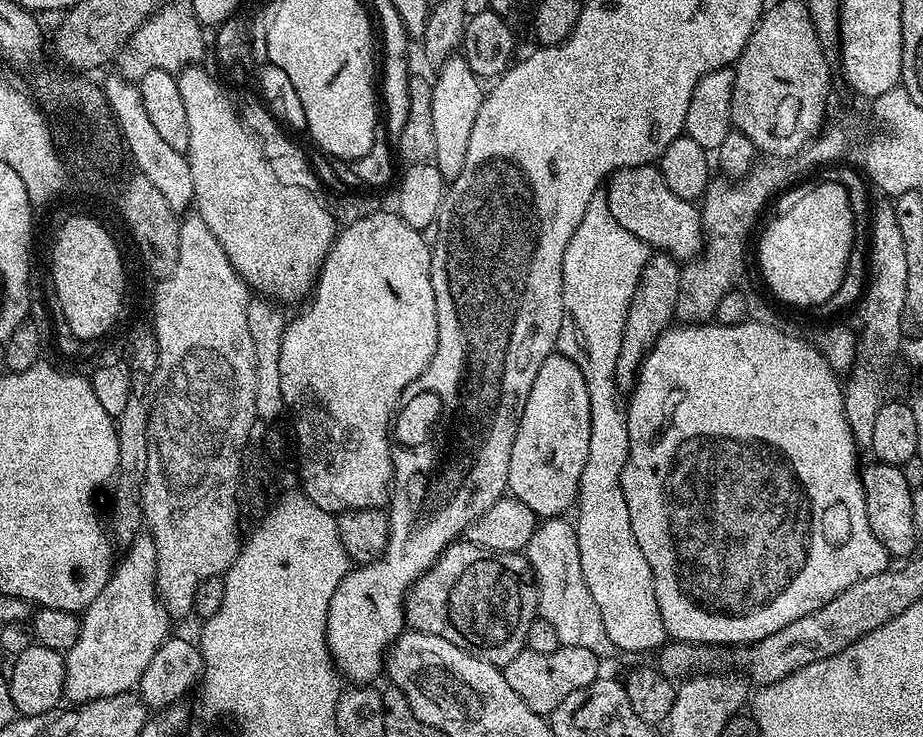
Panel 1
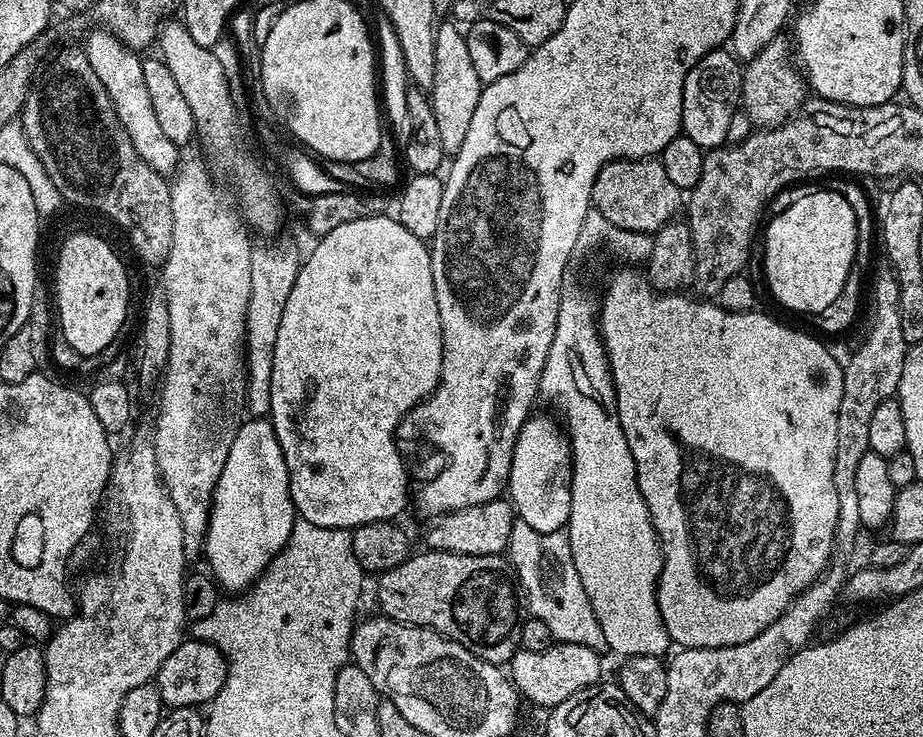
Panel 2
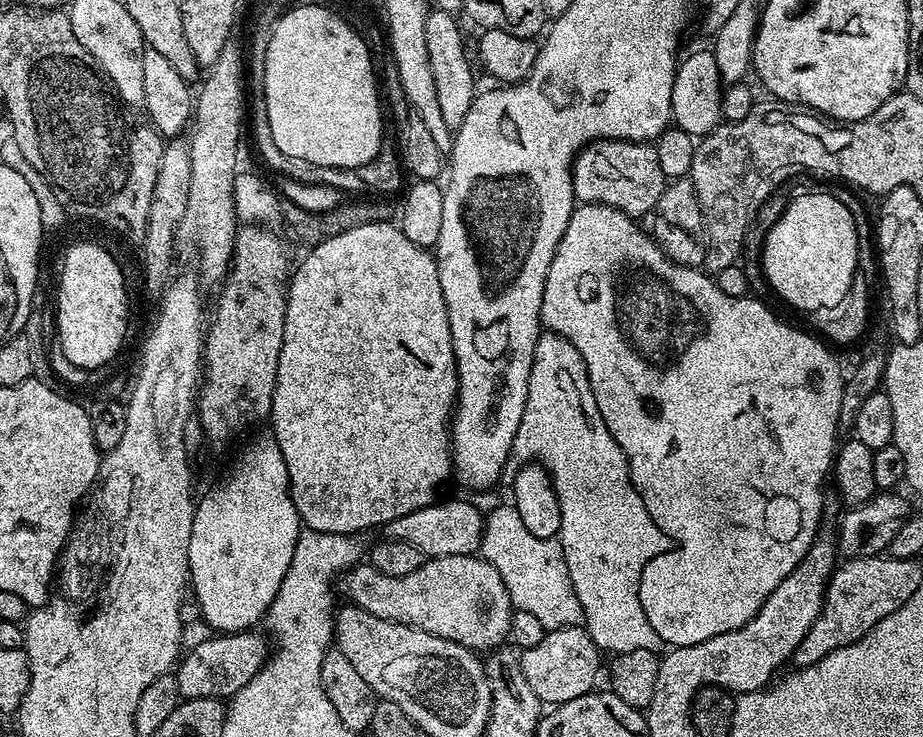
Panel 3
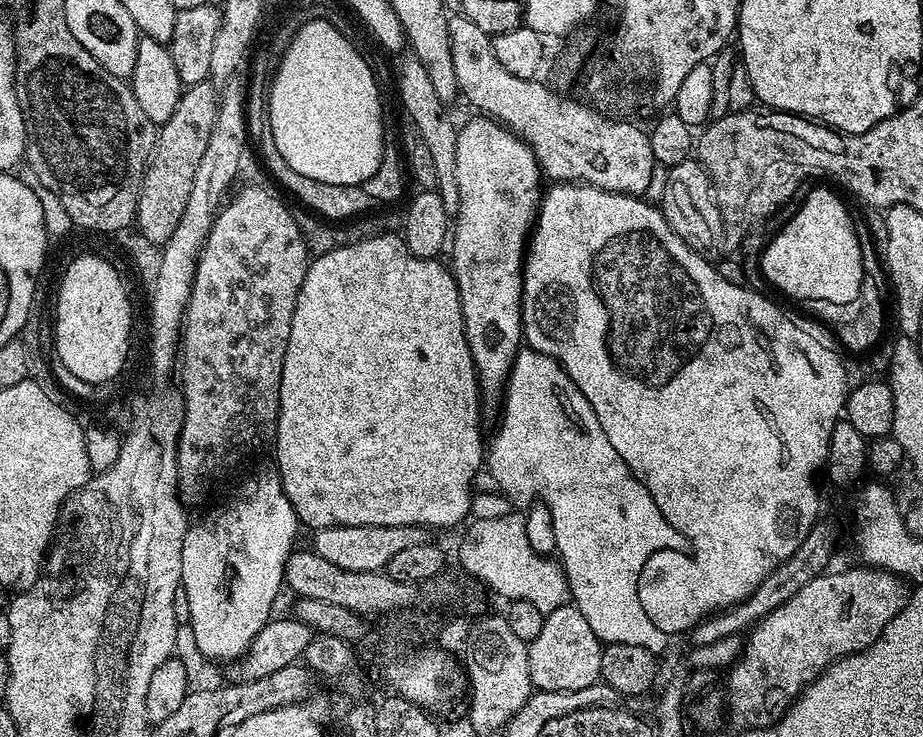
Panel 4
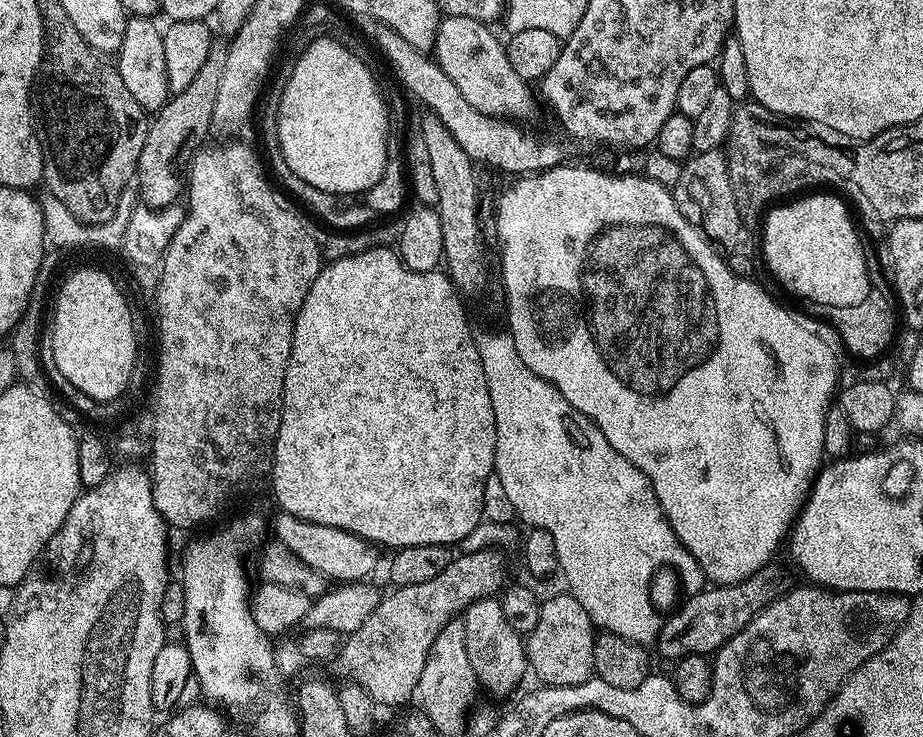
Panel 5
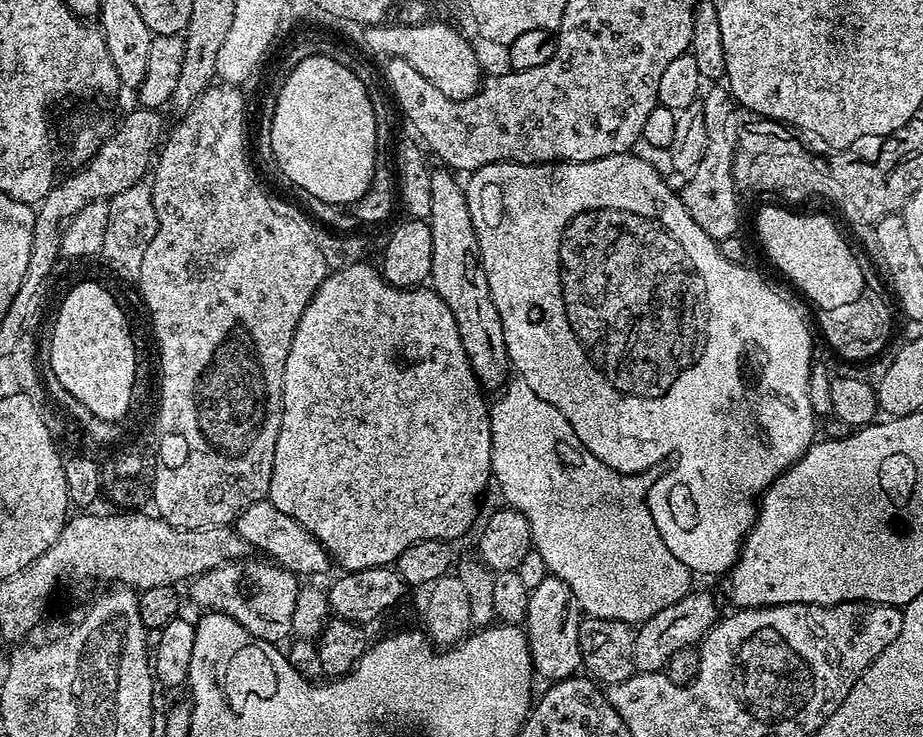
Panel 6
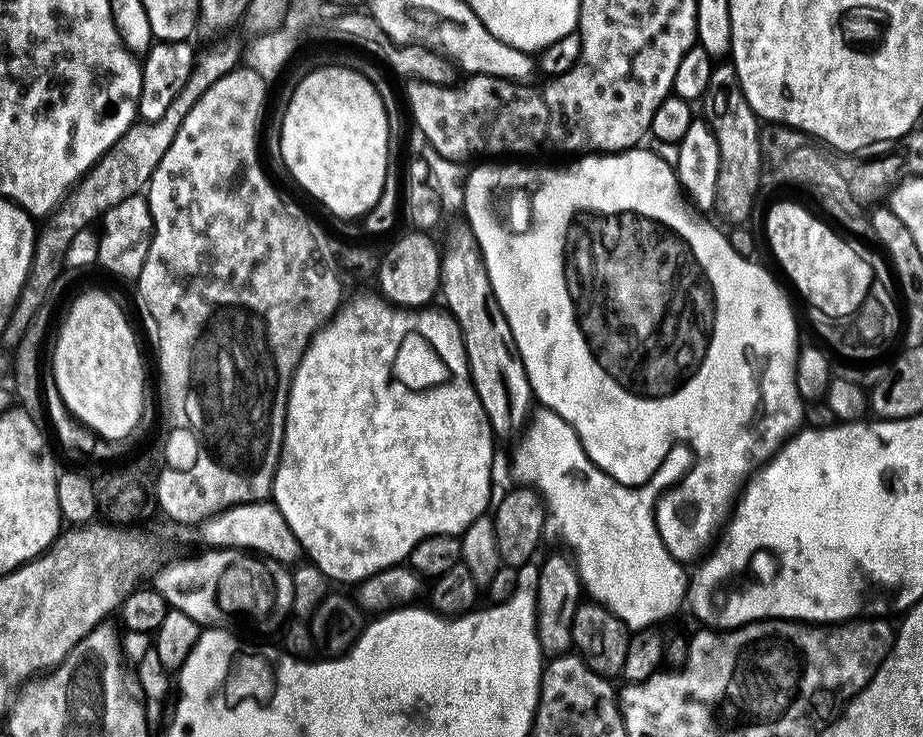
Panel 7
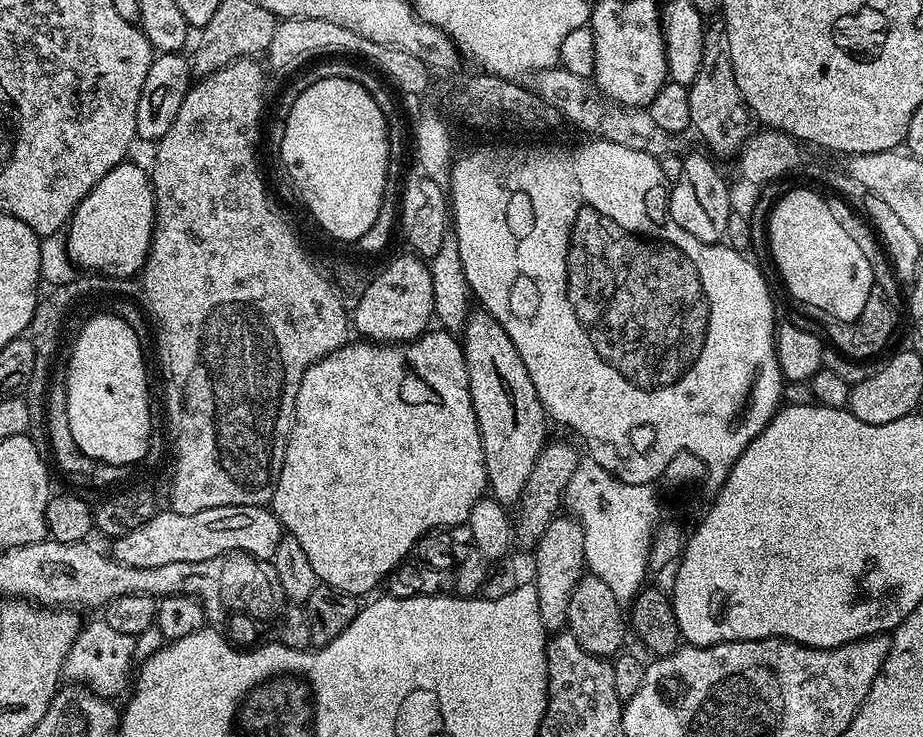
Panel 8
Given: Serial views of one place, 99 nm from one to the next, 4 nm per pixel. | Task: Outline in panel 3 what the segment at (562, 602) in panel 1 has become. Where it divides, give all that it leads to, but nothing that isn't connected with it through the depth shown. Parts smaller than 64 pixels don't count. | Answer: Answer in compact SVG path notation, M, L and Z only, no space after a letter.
M505 502L492 513L487 513L484 532L480 535L479 553L502 575L513 607L536 615L545 631L577 627L583 621L581 603L574 594L559 539L534 538L534 534L526 530L515 504Z

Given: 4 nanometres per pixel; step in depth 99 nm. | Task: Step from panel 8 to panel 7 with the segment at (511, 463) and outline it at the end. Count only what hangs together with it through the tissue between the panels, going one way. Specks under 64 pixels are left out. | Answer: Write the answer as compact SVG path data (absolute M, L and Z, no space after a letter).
M460 222L448 236L448 246L445 245L440 262L440 292L447 311L452 313L462 330L474 390L486 410L493 433L500 438L512 431L515 433L516 423L520 419L521 423L533 411L532 387L526 378L522 358L514 346L510 322L506 322L506 314L502 314L502 306L498 306L494 298L490 274L486 274L480 247L467 223Z

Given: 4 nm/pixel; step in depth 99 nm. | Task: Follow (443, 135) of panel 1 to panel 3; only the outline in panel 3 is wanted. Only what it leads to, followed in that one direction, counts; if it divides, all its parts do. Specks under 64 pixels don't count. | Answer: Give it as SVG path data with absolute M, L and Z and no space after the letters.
M429 11L426 18L426 46L430 49L430 70L434 74L434 86L438 86L438 107L446 126L453 130L462 126L470 106L476 100L476 76L472 73L472 64L468 61L468 52L464 49L464 36L460 33L460 24L451 12Z

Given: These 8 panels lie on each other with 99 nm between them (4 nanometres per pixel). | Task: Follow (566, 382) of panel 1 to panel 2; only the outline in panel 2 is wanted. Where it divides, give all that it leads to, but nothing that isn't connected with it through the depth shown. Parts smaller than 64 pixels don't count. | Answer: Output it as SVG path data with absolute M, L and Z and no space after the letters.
M529 415L522 426L518 438L514 442L510 474L506 485L506 496L515 515L526 526L542 533L558 532L567 525L570 518L570 502L572 501L572 447L568 445L565 429L556 424L548 416Z

